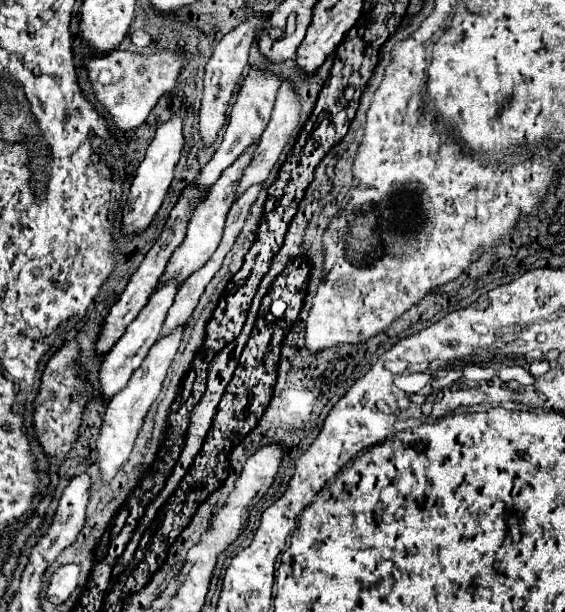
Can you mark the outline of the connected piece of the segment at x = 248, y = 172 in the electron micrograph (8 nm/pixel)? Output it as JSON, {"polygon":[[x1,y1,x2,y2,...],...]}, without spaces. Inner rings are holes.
{"polygon":[[283,82,279,92,277,92,277,100,275,100,275,106,273,106,273,112,271,112,271,120,269,120,269,124,267,124,267,128,265,128,259,144,257,144,257,150,253,152,253,158,251,158,249,166,243,170,243,176,241,176,239,186,237,186,237,196,241,196,253,184,261,184,269,176,269,170,275,166,281,150,287,146,287,142,291,138,291,132,299,124,299,108,301,108,299,96,291,90,291,86,287,82]]}

